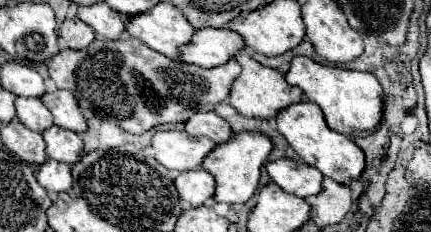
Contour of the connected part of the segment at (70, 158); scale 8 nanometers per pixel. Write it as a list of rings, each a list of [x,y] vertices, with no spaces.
[[[51,126],[43,132],[43,138],[47,142],[47,156],[51,160],[63,162],[63,164],[75,164],[79,162],[79,152],[83,150],[83,140],[71,132],[63,130],[59,126]]]

